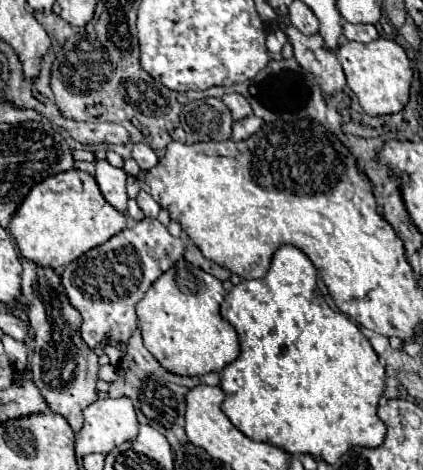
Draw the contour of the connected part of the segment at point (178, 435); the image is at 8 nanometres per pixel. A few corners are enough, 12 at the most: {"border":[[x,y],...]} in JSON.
{"border":[[136,329],[110,385],[174,451],[198,377],[166,371]]}

